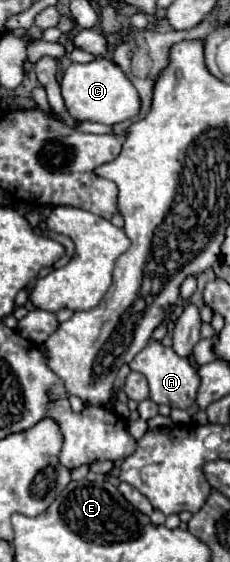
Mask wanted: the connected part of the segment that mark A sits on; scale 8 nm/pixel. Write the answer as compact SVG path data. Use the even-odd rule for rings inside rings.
M150 340L150 344L140 350L128 366L130 370L146 376L150 386L150 400L154 400L156 404L166 404L170 408L190 408L194 404L194 396L200 386L200 376L196 368L188 360L176 356L172 348L162 346L158 340Z

